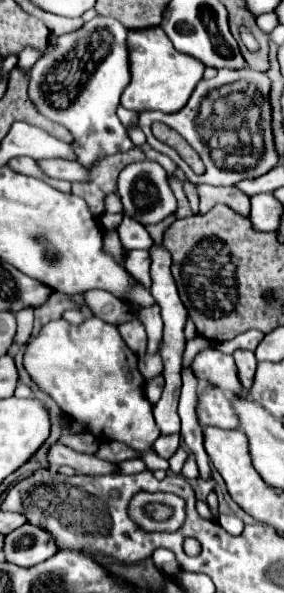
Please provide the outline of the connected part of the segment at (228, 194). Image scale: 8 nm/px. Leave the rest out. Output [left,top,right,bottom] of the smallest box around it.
[198,185,250,215]

